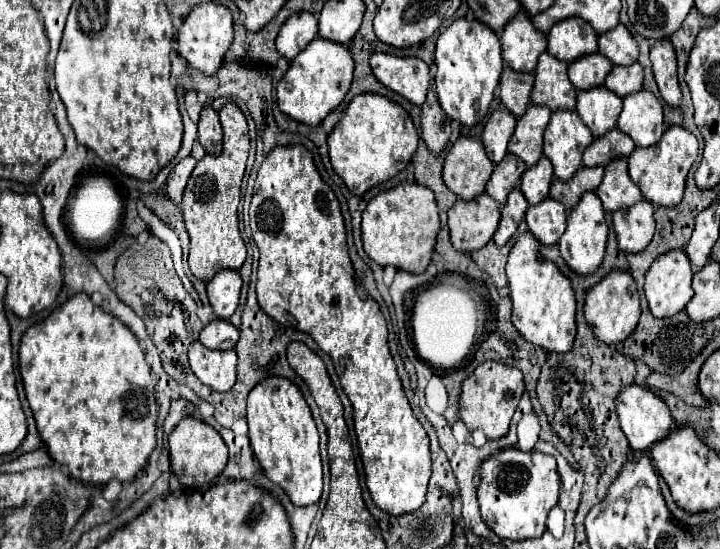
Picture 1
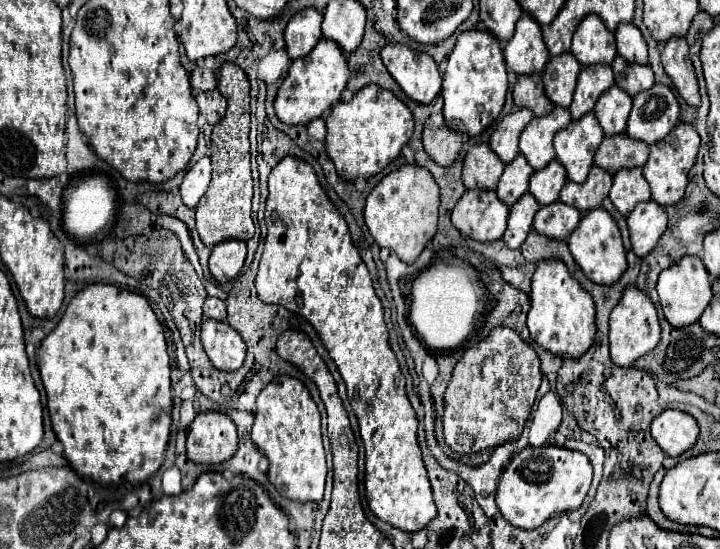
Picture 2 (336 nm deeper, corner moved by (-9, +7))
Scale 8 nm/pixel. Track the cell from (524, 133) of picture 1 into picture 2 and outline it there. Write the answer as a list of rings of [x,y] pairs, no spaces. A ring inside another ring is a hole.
[[[555,107],[549,115],[535,117],[527,129],[523,129],[521,139],[519,139],[519,149],[527,157],[529,165],[539,171],[545,169],[547,163],[555,159],[553,155],[553,135],[565,125],[571,123],[569,109],[565,107]]]

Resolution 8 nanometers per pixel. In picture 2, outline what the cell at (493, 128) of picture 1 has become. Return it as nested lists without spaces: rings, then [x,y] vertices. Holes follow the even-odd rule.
[[[517,109],[505,115],[499,121],[497,129],[493,131],[489,145],[505,165],[511,163],[519,155],[519,135],[531,119],[533,119],[531,109]]]

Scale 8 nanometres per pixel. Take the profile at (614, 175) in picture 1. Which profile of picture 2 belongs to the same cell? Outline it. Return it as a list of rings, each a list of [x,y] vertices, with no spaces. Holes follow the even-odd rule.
[[[639,167],[621,169],[613,175],[613,187],[609,191],[609,199],[617,207],[621,215],[629,215],[637,203],[649,201],[649,185]]]

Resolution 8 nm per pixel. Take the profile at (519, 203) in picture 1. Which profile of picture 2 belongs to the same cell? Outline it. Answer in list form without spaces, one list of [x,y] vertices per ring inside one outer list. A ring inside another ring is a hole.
[[[525,193],[511,207],[509,225],[507,225],[507,231],[503,235],[503,241],[509,249],[517,249],[523,245],[523,241],[527,239],[527,235],[531,231],[531,223],[533,223],[533,217],[537,211],[539,211],[539,203],[535,201],[535,197],[531,193]]]

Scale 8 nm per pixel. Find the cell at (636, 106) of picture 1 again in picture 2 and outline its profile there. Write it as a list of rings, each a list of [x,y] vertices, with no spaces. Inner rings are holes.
[[[653,85],[633,99],[627,135],[645,143],[661,141],[679,121],[679,103],[667,85]]]

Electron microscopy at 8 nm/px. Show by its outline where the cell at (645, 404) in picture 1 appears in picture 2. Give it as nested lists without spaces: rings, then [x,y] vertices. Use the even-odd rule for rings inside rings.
[[[665,409],[653,419],[651,433],[669,457],[677,457],[691,449],[699,439],[699,423],[679,409]]]

